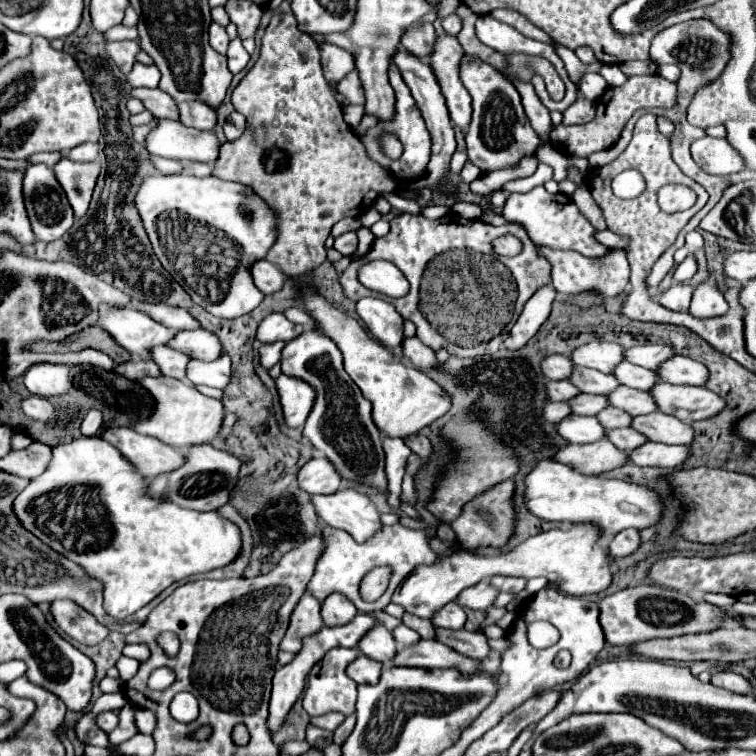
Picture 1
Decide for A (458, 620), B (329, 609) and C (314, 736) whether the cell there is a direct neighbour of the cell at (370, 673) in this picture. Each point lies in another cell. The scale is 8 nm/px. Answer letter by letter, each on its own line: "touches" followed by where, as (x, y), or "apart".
A: apart
B: apart
C: apart

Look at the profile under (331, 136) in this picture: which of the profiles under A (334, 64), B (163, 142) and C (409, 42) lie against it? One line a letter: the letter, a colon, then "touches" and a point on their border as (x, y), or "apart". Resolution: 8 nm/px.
A: touches (321, 65)
B: touches (218, 154)
C: apart

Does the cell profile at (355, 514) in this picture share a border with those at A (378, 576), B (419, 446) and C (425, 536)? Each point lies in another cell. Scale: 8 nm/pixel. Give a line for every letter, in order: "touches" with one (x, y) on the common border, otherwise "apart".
A: apart
B: apart
C: touches (350, 534)

